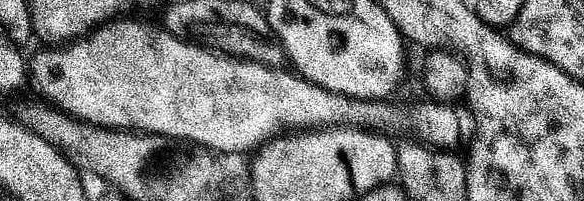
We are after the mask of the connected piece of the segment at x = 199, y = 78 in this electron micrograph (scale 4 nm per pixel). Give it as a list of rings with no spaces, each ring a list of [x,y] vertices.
[[[112,21],[70,45],[43,49],[47,51],[30,56],[29,83],[43,98],[40,100],[92,127],[157,135],[164,140],[188,139],[199,146],[196,148],[220,156],[255,153],[273,139],[288,133],[307,133],[312,129],[358,129],[386,137],[416,135],[419,138],[416,140],[422,146],[451,153],[456,150],[455,146],[463,133],[459,115],[451,105],[424,101],[410,111],[407,107],[394,107],[391,101],[351,99],[348,95],[338,95],[318,87],[290,70],[279,71],[262,63],[232,59],[209,51],[206,47],[173,37],[162,26],[146,27],[143,23],[119,22]]]

